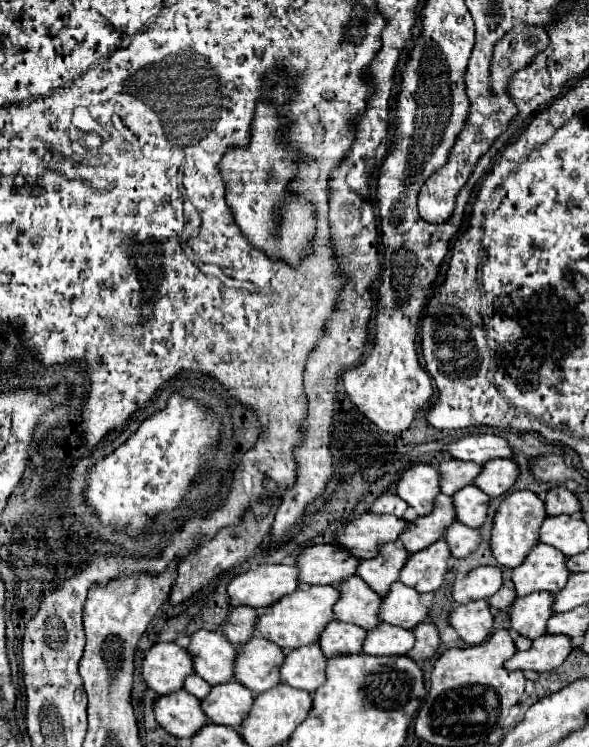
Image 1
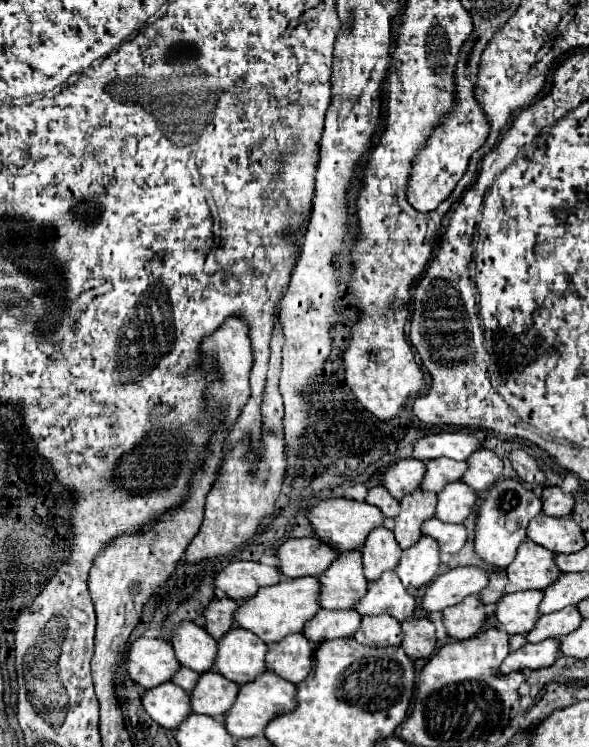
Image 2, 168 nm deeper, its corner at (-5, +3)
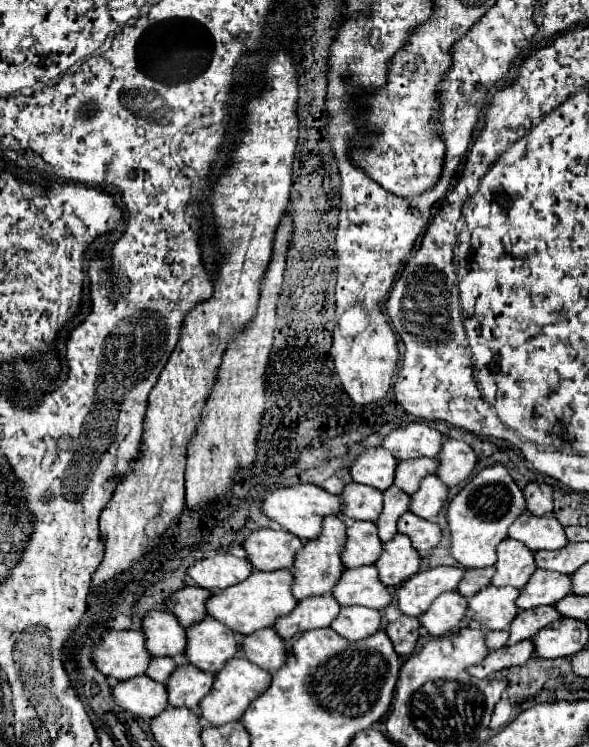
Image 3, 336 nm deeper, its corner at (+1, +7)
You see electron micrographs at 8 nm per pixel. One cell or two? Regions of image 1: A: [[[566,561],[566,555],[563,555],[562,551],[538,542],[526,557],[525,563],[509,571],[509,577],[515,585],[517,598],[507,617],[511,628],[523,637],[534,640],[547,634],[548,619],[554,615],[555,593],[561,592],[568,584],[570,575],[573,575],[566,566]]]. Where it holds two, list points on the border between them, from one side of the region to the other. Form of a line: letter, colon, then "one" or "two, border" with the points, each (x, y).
A: two, border (554, 593), (549, 590), (537, 590), (530, 594), (517, 596)

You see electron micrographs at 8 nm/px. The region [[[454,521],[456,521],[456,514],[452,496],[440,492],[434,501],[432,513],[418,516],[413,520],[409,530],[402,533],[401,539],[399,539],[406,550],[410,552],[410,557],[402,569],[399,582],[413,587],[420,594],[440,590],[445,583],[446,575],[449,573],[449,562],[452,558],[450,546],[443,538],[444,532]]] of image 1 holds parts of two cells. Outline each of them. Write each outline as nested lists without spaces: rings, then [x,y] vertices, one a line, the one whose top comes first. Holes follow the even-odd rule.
[[[442,492],[434,501],[434,509],[429,515],[418,516],[408,531],[402,533],[404,547],[411,554],[430,547],[432,543],[442,539],[447,527],[456,521],[455,505],[452,496]]]
[[[442,538],[430,547],[417,553],[410,553],[406,566],[402,569],[399,582],[422,593],[438,592],[445,583],[452,558],[450,546]]]

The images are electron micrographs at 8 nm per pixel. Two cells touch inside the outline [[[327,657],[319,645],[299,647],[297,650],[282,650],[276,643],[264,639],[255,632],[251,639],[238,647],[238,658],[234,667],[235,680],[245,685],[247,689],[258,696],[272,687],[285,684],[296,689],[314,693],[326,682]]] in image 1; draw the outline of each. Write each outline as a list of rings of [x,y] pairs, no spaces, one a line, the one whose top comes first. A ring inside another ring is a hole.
[[[256,631],[251,639],[238,647],[235,680],[245,685],[255,696],[281,685],[280,666],[286,657],[285,652]]]
[[[319,645],[287,650],[280,666],[282,684],[314,693],[326,682],[327,657]]]

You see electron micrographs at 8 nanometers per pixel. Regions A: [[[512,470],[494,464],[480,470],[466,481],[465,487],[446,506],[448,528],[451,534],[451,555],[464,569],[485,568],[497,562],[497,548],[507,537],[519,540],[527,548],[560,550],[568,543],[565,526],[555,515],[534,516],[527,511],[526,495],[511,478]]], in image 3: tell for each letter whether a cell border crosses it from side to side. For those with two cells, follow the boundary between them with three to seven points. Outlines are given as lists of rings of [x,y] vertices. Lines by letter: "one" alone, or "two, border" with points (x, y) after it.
A: two, border (526, 511), (522, 512), (509, 525), (508, 536)

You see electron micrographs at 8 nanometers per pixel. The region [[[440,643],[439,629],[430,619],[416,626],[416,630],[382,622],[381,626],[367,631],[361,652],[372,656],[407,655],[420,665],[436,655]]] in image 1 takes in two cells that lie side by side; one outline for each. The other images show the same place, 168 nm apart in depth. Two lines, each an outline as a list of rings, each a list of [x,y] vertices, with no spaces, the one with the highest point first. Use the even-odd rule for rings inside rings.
[[[426,620],[424,623],[416,626],[413,630],[416,637],[414,647],[408,651],[407,657],[410,657],[416,664],[422,664],[426,660],[431,659],[436,655],[436,652],[441,648],[439,629],[432,620]]]
[[[382,622],[381,626],[367,631],[361,652],[372,656],[402,656],[407,655],[415,643],[413,630]]]

